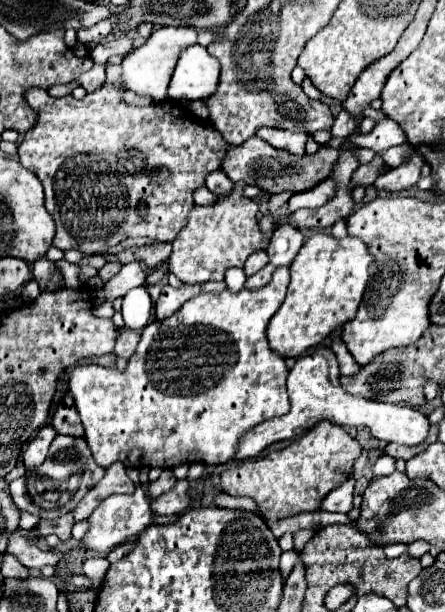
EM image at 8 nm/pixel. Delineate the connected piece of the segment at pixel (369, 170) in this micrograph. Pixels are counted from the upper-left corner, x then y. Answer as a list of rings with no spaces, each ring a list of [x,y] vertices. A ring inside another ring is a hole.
[[[376,156],[374,162],[360,166],[360,168],[356,170],[356,174],[352,176],[352,190],[354,190],[356,186],[364,186],[364,188],[366,188],[366,186],[372,186],[372,182],[378,178],[376,170],[380,168],[380,162],[382,162],[382,158]]]

